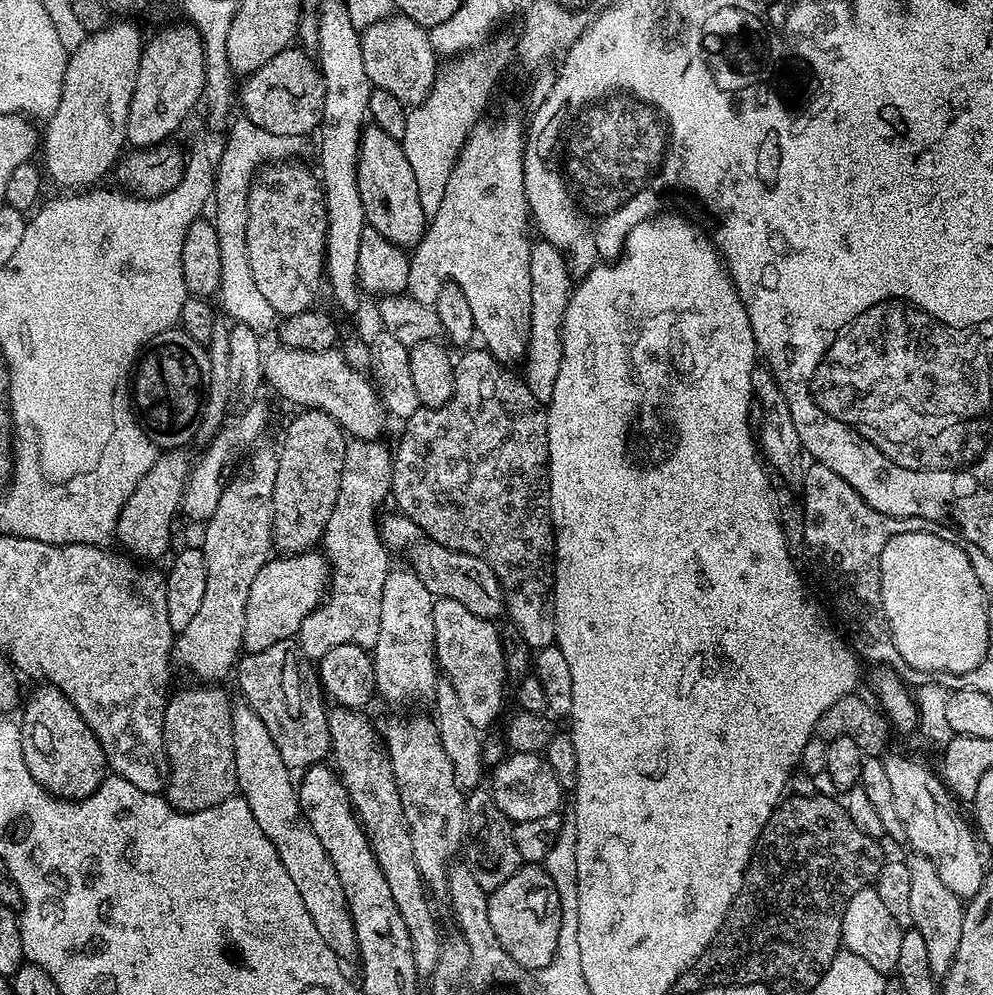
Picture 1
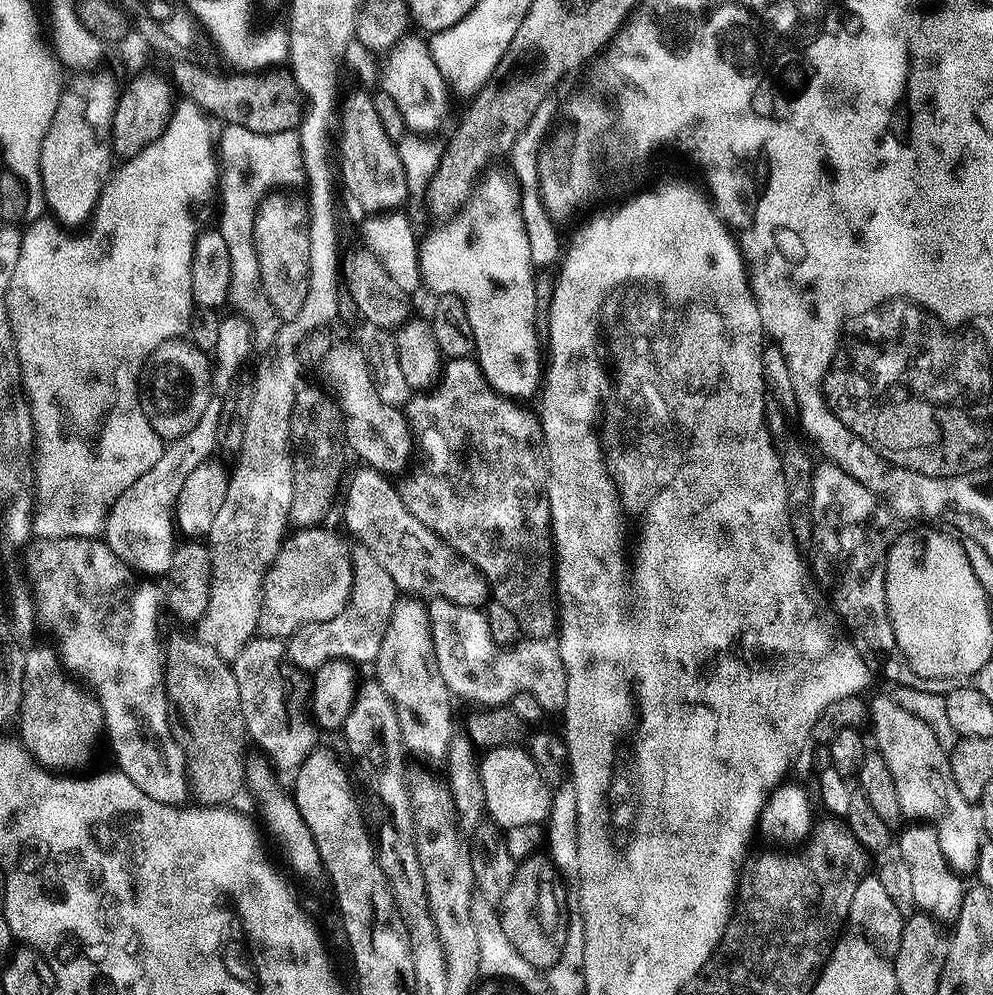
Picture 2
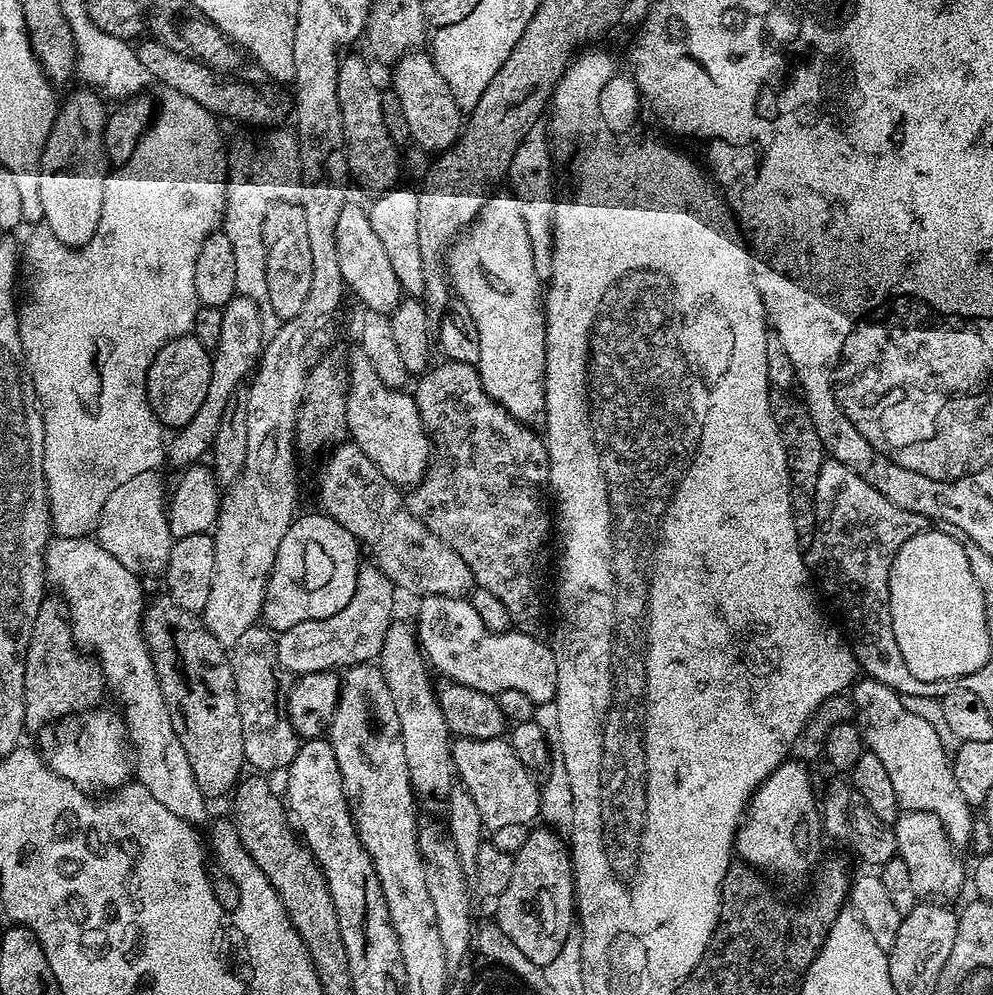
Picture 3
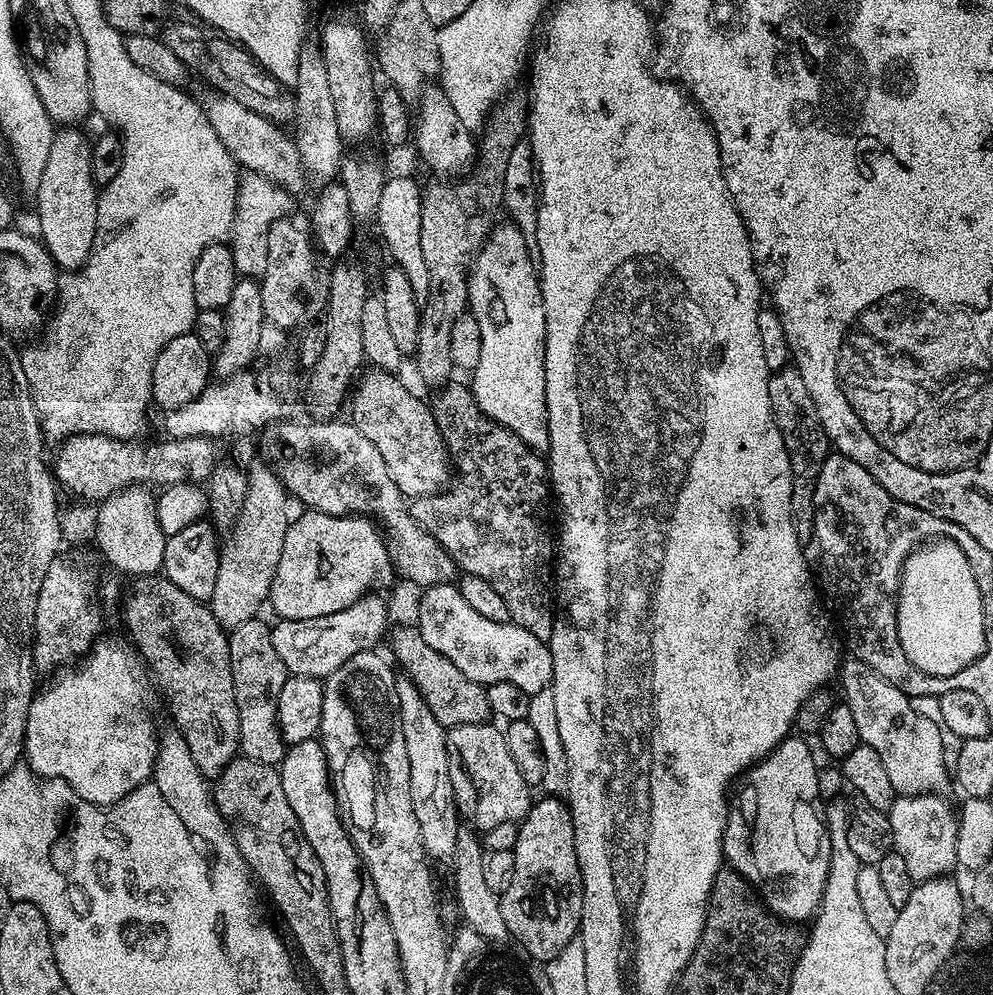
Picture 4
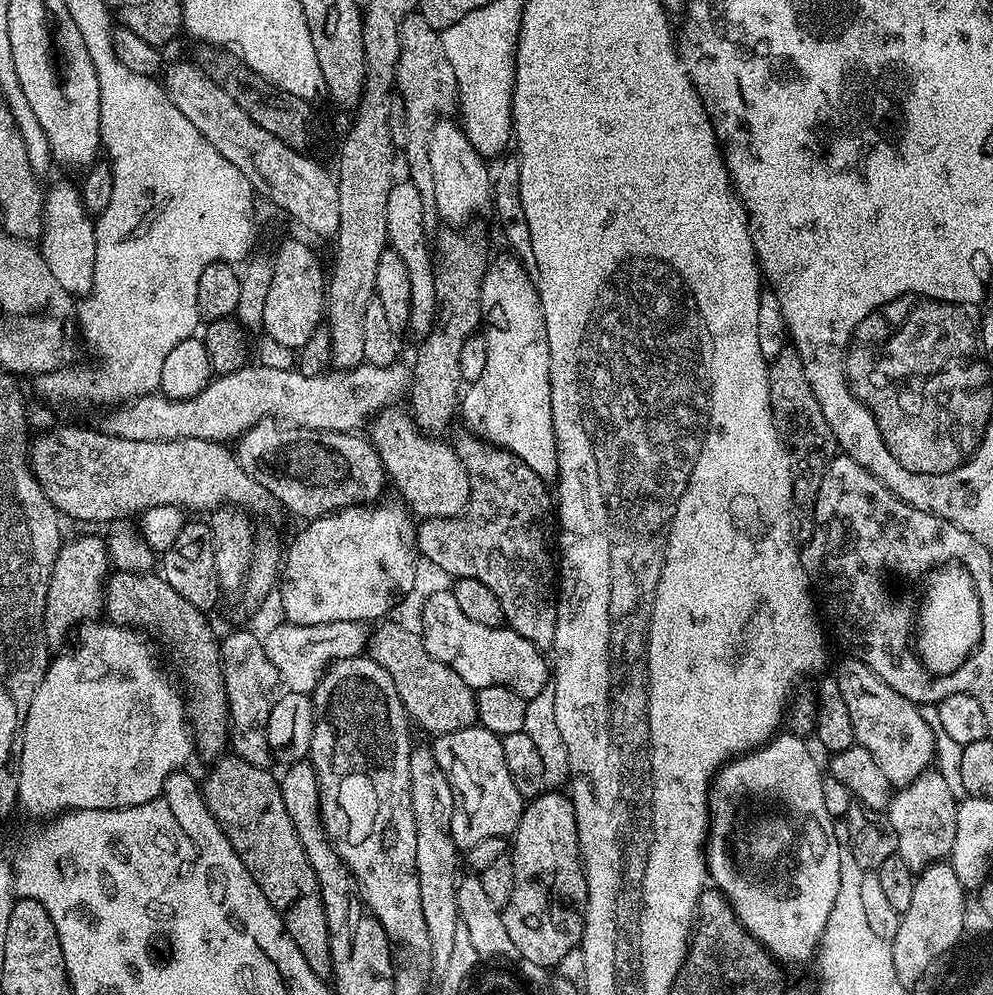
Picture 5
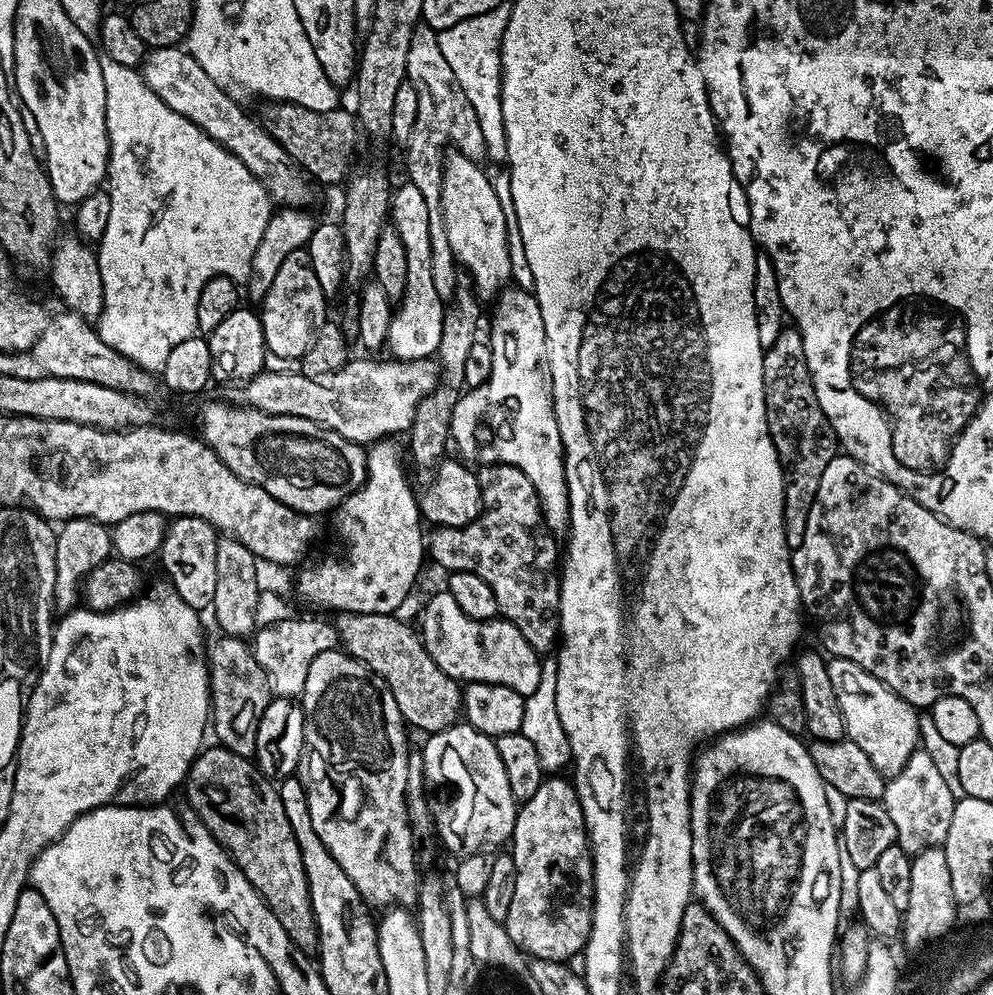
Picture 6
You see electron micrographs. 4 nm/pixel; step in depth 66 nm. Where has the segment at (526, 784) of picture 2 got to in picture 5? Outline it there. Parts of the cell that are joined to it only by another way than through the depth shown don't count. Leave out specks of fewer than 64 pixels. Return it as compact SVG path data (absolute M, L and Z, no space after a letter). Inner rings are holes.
M479 726L463 728L445 736L437 736L431 741L430 747L436 754L438 766L452 783L453 789L458 793L458 811L454 820L464 832L482 830L484 838L511 837L516 831L518 822L522 818L526 807L524 797L518 794L518 786L514 786L514 778L510 778L510 770L506 770L506 758L502 754L501 737L495 736L490 730Z

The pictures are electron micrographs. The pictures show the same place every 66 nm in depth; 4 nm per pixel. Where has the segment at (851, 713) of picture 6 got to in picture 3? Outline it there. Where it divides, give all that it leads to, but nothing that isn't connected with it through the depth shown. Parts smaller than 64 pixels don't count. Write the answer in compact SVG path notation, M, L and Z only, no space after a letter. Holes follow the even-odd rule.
M857 679L850 695L856 705L858 727L867 751L878 754L882 766L886 766L901 809L934 814L942 822L953 848L968 848L973 843L974 808L962 798L962 790L958 790L958 782L954 782L952 761L942 748L937 726L902 706L900 693L877 680Z

